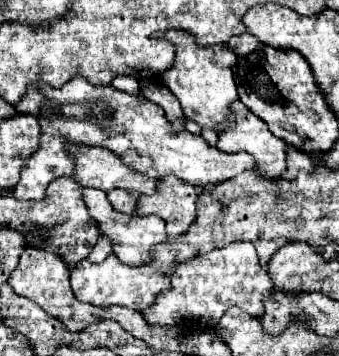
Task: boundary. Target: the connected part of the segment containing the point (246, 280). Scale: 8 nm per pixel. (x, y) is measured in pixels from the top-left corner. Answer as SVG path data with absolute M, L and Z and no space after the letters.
M247 242L199 254L177 264L175 270L167 270L167 276L171 278L171 288L159 292L153 306L141 312L143 318L155 326L215 328L229 306L239 306L247 314L259 318L265 312L263 296L271 294L271 278L259 266L255 248Z

